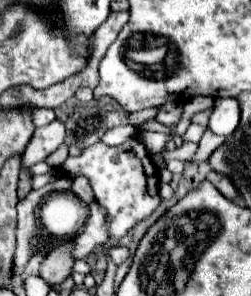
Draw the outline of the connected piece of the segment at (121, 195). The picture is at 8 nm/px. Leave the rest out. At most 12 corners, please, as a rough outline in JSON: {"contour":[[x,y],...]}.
{"contour":[[103,142],[59,168],[89,178],[123,238],[161,204],[159,176],[143,142]]}

